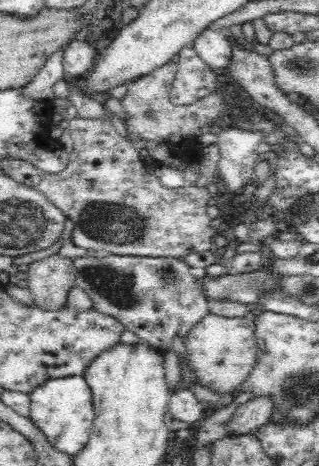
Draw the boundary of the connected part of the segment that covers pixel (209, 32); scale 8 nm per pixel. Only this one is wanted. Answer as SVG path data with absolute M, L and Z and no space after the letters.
M208 27L198 33L192 46L208 67L222 69L229 64L232 57L234 43L231 40L223 30Z

